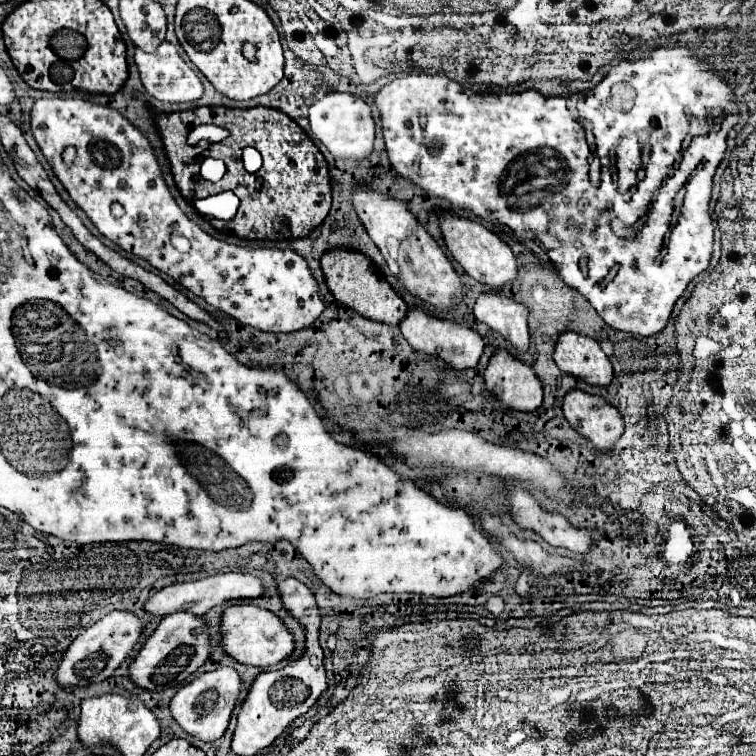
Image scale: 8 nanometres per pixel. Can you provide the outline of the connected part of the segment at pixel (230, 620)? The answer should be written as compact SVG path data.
M233 605L227 607L221 615L221 647L231 659L243 665L269 667L277 665L281 659L291 655L293 637L283 625L283 621L271 611L255 605Z

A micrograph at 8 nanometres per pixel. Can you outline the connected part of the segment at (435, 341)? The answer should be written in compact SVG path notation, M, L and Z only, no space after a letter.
M411 309L407 311L405 319L401 321L401 333L409 341L409 345L415 351L427 353L427 355L439 355L443 361L447 361L453 369L473 369L483 353L483 339L481 335L469 327L469 325L459 325L453 321L443 321L433 315L427 315L423 309Z

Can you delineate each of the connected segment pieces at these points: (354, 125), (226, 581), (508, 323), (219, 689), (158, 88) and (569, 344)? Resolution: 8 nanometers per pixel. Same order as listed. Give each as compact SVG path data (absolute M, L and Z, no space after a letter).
M329 91L311 105L309 121L313 135L333 153L333 157L337 159L369 157L375 139L375 121L371 115L371 107L361 97L341 91Z
M221 573L221 575L205 577L205 579L199 579L199 581L191 581L191 583L169 585L169 587L153 593L143 603L143 609L153 617L165 617L165 615L177 613L177 611L189 611L193 615L203 615L211 607L221 605L225 601L231 601L231 599L253 599L253 597L259 597L261 593L263 593L263 583L257 577L245 575L245 573Z
M481 293L475 301L477 321L487 323L493 331L499 331L517 351L529 349L527 331L527 307L495 293Z
M221 667L217 671L203 673L197 679L193 679L191 683L183 685L171 699L169 711L185 733L189 733L201 741L215 741L215 739L223 737L223 733L229 725L229 717L237 703L239 689L241 689L241 677L237 675L237 671L231 667Z
M163 41L153 53L145 53L145 51L137 49L135 51L135 63L137 63L143 87L147 89L149 95L157 97L159 101L189 103L189 101L197 101L203 95L203 83L201 83L199 75L195 73L195 69L191 65L187 65L181 59L177 49L169 41Z
M563 331L555 343L553 359L557 367L591 385L609 385L613 367L597 341L575 331Z

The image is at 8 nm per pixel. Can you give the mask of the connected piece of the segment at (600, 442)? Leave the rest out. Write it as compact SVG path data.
M571 389L565 395L563 413L573 429L577 429L603 453L611 451L625 427L619 411L611 403L599 395L589 395L579 389Z

